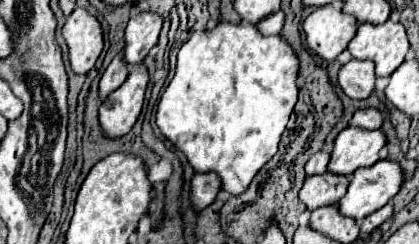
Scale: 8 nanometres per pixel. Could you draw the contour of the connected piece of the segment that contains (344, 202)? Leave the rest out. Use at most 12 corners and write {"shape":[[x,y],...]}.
{"shape":[[394,161],[350,175],[340,213],[362,221],[402,185]]}

